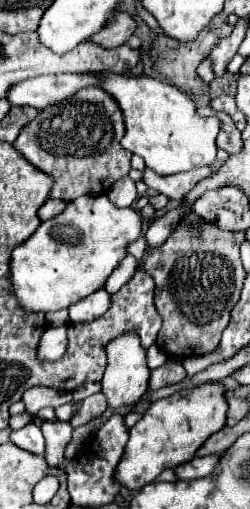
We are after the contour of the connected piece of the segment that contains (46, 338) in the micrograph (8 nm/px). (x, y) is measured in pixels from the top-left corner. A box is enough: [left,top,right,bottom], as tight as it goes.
[38,325,68,361]

